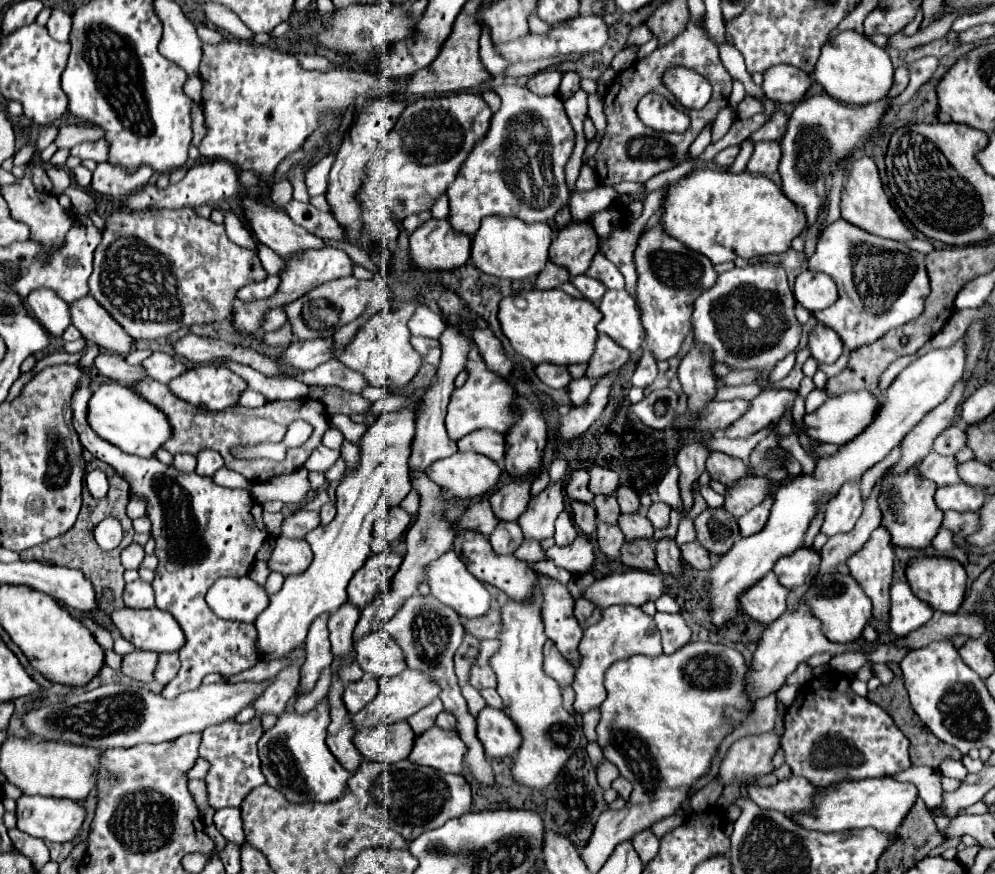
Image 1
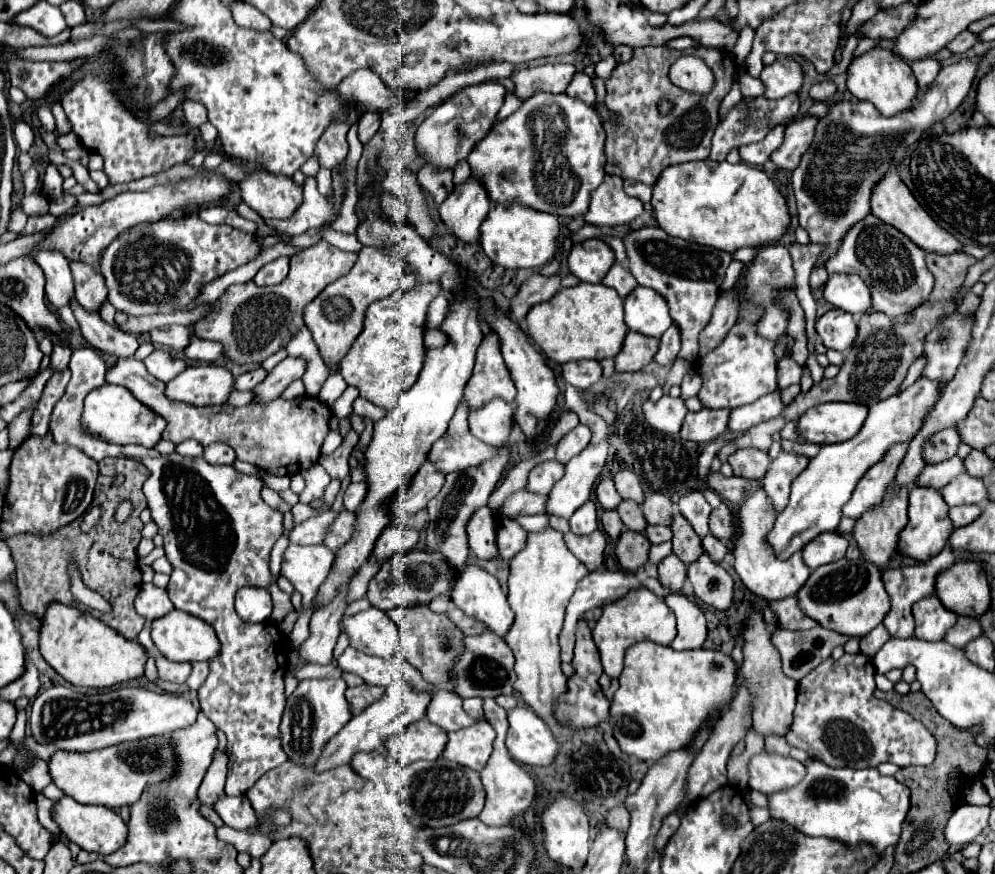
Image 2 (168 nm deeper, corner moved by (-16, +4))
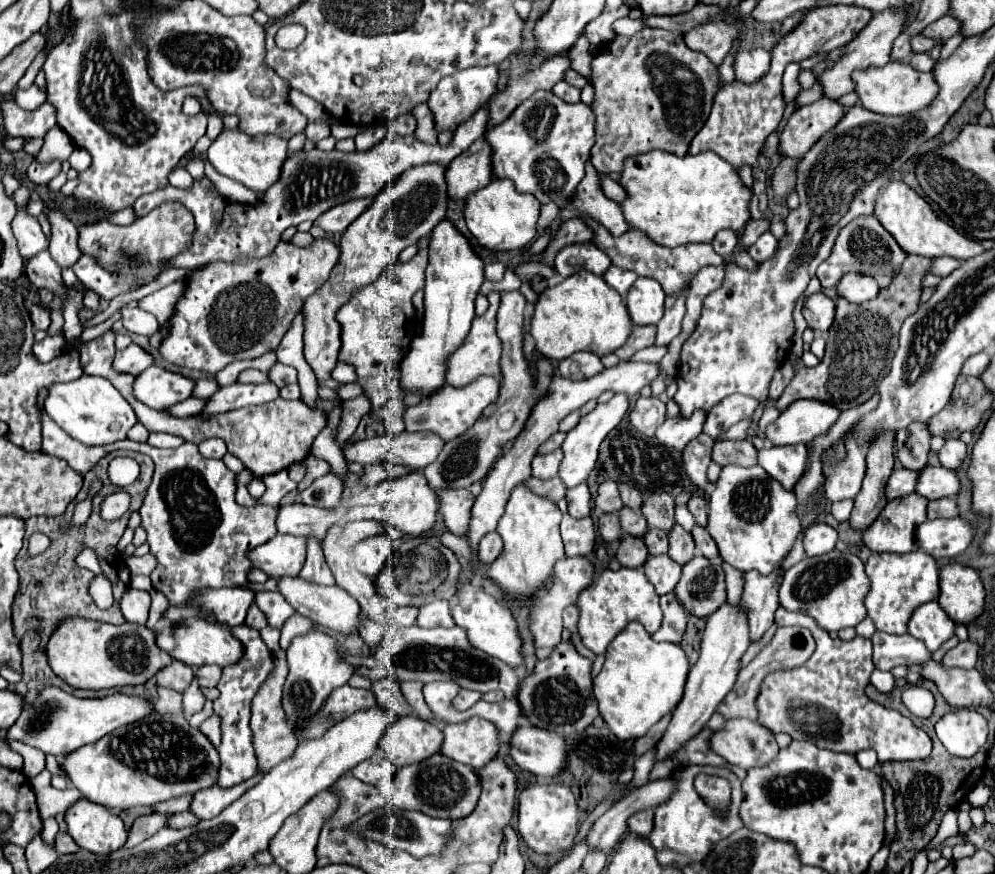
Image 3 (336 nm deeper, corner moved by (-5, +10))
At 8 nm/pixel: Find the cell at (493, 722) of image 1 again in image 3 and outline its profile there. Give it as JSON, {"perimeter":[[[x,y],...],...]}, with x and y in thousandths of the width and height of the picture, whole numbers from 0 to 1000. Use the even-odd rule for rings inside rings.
{"perimeter":[[[526,826],[512,844],[514,867],[524,881],[554,890],[568,876],[568,849],[562,840]]]}

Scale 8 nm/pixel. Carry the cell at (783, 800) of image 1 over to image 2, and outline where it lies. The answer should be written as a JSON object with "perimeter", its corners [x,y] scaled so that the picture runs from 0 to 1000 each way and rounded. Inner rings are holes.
{"perimeter":[[[766,858],[764,863],[754,867],[752,886],[754,886],[752,899],[756,904],[776,908],[780,904],[788,904],[802,897],[808,890],[810,879],[806,872],[794,865],[784,865],[780,860]]]}

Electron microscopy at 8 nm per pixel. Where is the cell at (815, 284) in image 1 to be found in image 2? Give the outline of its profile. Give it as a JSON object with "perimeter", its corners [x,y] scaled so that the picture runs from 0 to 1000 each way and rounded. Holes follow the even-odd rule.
{"perimeter":[[[838,314],[828,327],[828,341],[836,350],[854,359],[866,359],[874,352],[874,330],[860,314]]]}

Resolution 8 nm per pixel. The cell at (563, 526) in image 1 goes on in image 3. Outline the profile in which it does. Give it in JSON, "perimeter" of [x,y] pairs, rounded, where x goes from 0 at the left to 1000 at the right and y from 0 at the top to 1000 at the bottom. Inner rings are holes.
{"perimeter":[[[584,554],[584,556],[578,556],[576,561],[572,561],[568,572],[572,577],[572,588],[576,593],[592,590],[592,586],[594,586],[594,565],[590,561],[590,554]]]}

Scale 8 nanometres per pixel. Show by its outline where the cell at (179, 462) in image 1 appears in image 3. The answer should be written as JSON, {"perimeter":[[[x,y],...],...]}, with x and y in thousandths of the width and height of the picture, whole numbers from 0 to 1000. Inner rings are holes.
{"perimeter":[[[160,494],[160,497],[150,497],[150,503],[148,503],[148,508],[152,508],[152,510],[156,510],[156,513],[180,513],[182,508],[184,508],[186,503],[182,501],[182,499],[174,499],[174,497],[164,497],[164,494]]]}

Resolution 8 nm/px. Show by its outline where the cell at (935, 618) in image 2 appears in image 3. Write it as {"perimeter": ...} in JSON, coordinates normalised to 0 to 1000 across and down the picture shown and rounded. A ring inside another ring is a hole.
{"perimeter":[[[932,689],[918,700],[912,716],[916,728],[928,732],[930,739],[940,746],[950,732],[958,728],[960,712],[944,696],[942,689]]]}

